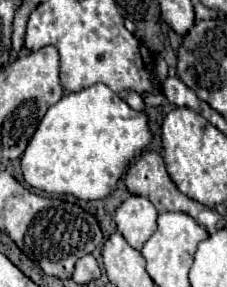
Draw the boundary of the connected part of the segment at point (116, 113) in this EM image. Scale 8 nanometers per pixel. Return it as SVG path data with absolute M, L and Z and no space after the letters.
M94 84L80 92L64 94L64 98L50 106L42 118L36 134L28 142L28 148L22 156L22 174L32 188L40 188L50 194L72 194L82 200L100 200L106 198L126 172L126 166L132 158L150 144L152 132L148 126L148 114L138 112L128 106L118 94L114 94L106 84Z

